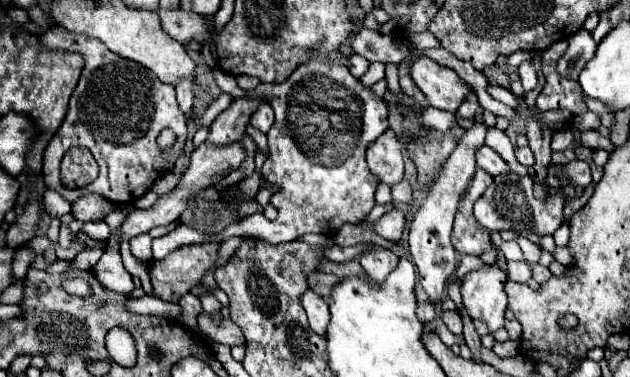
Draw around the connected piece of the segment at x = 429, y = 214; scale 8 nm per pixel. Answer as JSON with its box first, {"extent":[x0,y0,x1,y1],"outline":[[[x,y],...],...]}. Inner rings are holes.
{"extent":[409,119,487,319],"outline":[[[477,119],[475,125],[471,129],[465,131],[465,135],[461,137],[457,149],[449,155],[441,177],[437,179],[437,183],[431,189],[431,195],[423,201],[421,209],[417,211],[411,231],[409,231],[409,251],[413,255],[413,261],[417,265],[419,271],[419,281],[425,289],[425,293],[429,295],[429,301],[435,305],[435,319],[443,317],[443,307],[441,307],[441,299],[443,299],[443,291],[447,285],[447,279],[453,275],[455,265],[457,265],[457,255],[455,249],[451,245],[451,231],[453,231],[453,217],[457,213],[457,199],[459,193],[465,189],[469,177],[475,173],[475,149],[483,145],[487,127]]]}

